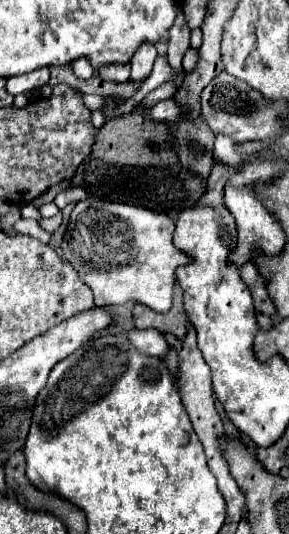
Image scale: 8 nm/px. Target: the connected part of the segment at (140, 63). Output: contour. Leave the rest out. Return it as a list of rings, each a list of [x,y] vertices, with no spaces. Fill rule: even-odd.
[[[146,42],[138,48],[138,52],[134,52],[134,60],[130,62],[132,64],[132,80],[144,80],[148,78],[150,70],[152,70],[152,64],[156,60],[156,48],[154,44]]]

